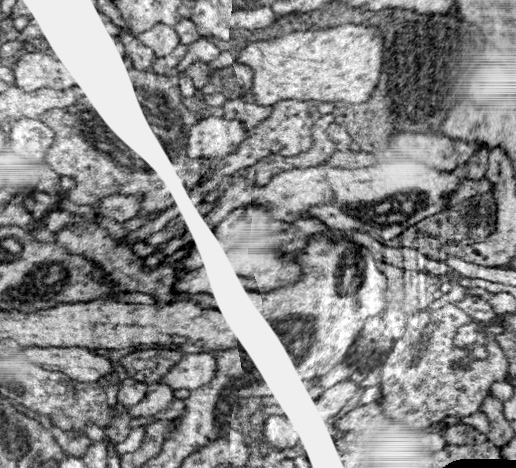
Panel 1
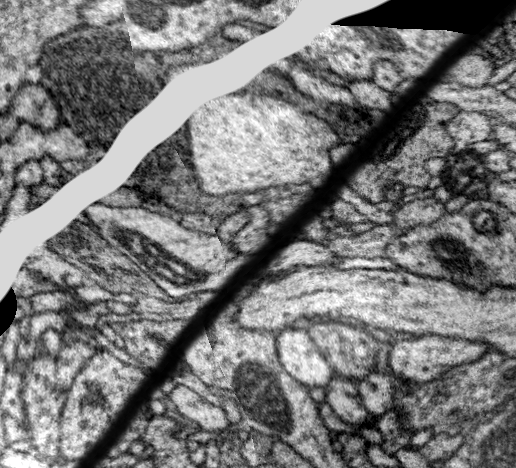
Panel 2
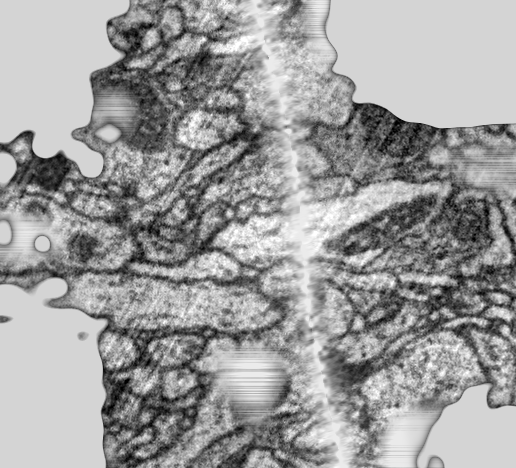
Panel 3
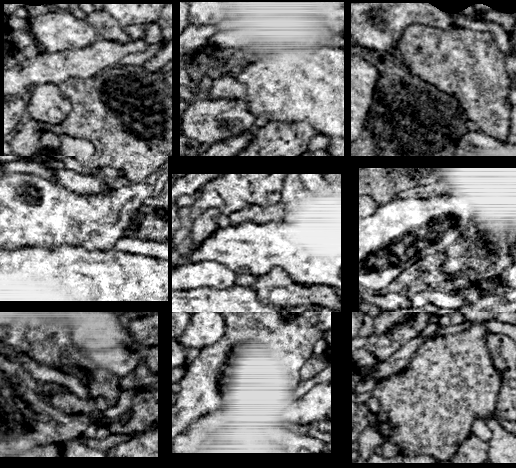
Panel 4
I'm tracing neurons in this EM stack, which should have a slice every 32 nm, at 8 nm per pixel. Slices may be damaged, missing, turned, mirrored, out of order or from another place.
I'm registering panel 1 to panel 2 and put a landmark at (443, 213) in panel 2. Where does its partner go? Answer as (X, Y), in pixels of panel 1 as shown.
(51, 240)

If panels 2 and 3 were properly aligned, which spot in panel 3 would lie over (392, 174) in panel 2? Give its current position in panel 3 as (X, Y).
(129, 166)

